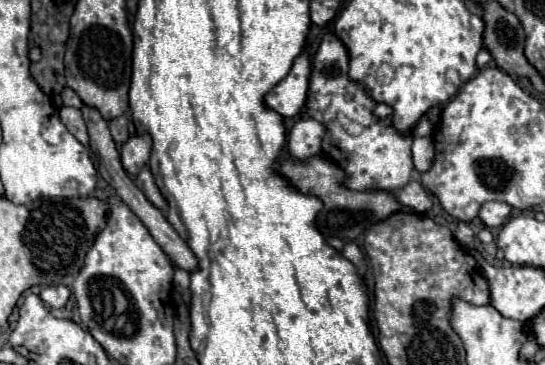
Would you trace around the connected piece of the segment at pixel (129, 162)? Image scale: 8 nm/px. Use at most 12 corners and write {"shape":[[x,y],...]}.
{"shape":[[134,135],[122,147],[122,165],[138,175],[148,163],[152,139]]}

